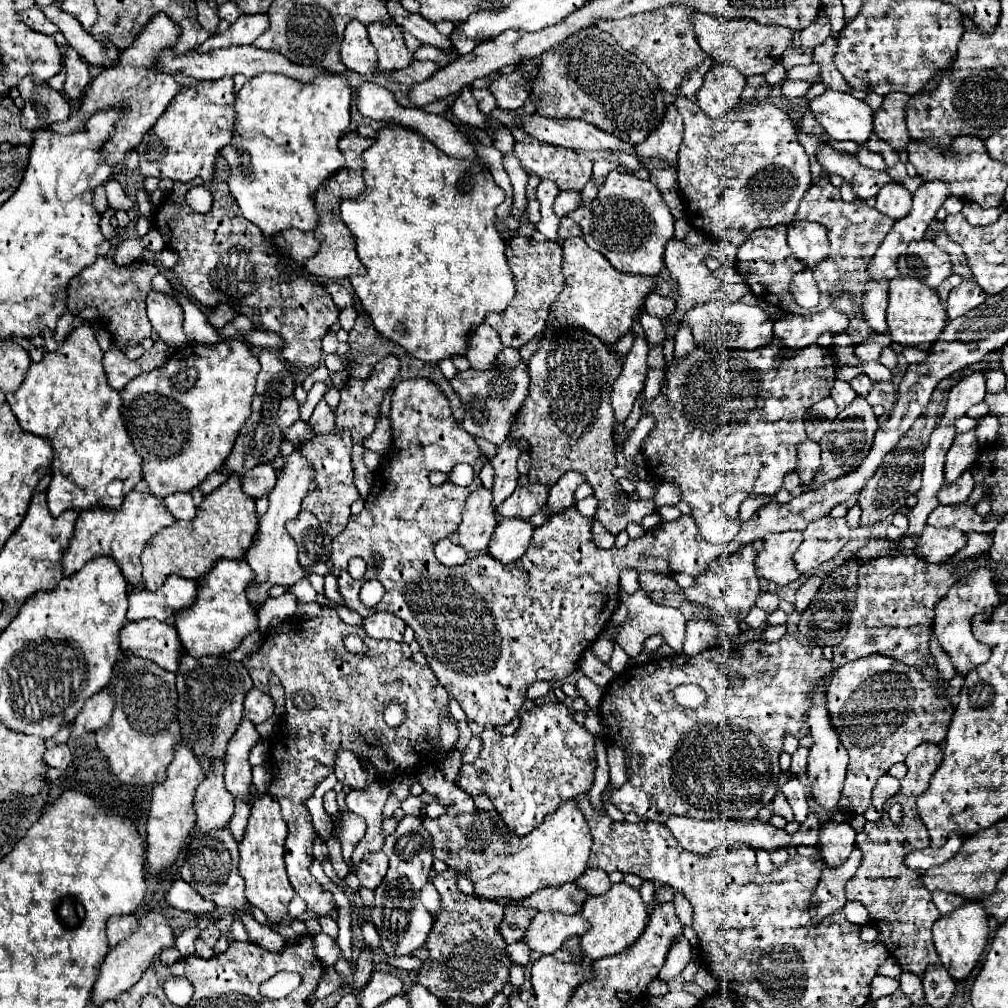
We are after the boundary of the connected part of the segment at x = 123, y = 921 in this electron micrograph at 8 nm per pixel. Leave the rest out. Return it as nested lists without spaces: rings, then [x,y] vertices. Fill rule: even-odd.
[[[112,916],[108,920],[108,940],[110,948],[114,948],[120,940],[128,938],[138,926],[138,920],[134,916]]]

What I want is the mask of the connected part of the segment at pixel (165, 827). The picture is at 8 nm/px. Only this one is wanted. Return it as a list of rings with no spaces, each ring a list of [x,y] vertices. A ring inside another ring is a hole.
[[[180,742],[174,752],[174,760],[170,762],[166,770],[166,780],[156,784],[152,788],[152,804],[150,804],[150,814],[146,822],[146,832],[148,832],[148,848],[146,848],[146,866],[150,876],[158,876],[164,868],[172,866],[176,858],[180,856],[186,840],[190,838],[194,830],[194,792],[196,786],[204,780],[204,770],[194,756],[194,752]]]

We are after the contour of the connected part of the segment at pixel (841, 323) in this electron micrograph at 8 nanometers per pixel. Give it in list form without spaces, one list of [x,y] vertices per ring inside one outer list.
[[[828,308],[822,314],[812,316],[794,316],[784,314],[778,322],[774,322],[774,340],[790,350],[788,354],[802,350],[804,346],[812,346],[818,336],[824,332],[838,334],[848,326],[848,318],[836,308]]]

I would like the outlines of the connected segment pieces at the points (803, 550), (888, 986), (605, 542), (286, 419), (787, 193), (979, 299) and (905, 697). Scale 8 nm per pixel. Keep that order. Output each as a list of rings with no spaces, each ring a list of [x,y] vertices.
[[[820,518],[804,530],[804,542],[794,554],[800,574],[810,574],[822,562],[834,558],[850,540],[850,528],[844,518]]]
[[[876,976],[876,978],[872,980],[872,994],[870,994],[870,998],[872,998],[872,1000],[878,1000],[878,998],[882,998],[882,996],[892,996],[898,988],[900,988],[898,980],[886,978],[886,976]]]
[[[594,520],[594,524],[592,524],[592,540],[596,546],[600,546],[604,550],[610,550],[614,546],[614,536],[598,520]]]
[[[293,396],[282,398],[278,408],[278,426],[280,430],[286,430],[294,422],[300,419],[299,403]]]
[[[678,96],[674,104],[684,118],[684,138],[678,154],[678,186],[688,222],[712,238],[726,240],[734,246],[742,246],[756,228],[790,224],[802,194],[810,186],[810,162],[802,144],[796,140],[796,130],[788,114],[772,104],[742,104],[724,118],[714,120],[684,96]]]
[[[964,282],[950,292],[946,300],[946,314],[950,320],[956,319],[982,304],[985,299],[986,294],[980,290],[978,284]]]
[[[872,654],[836,668],[826,686],[826,702],[832,726],[848,750],[848,774],[838,808],[846,814],[864,814],[872,800],[876,780],[892,764],[904,762],[908,752],[922,742],[942,744],[954,714],[950,702],[940,702],[932,684],[916,668],[888,656]]]

